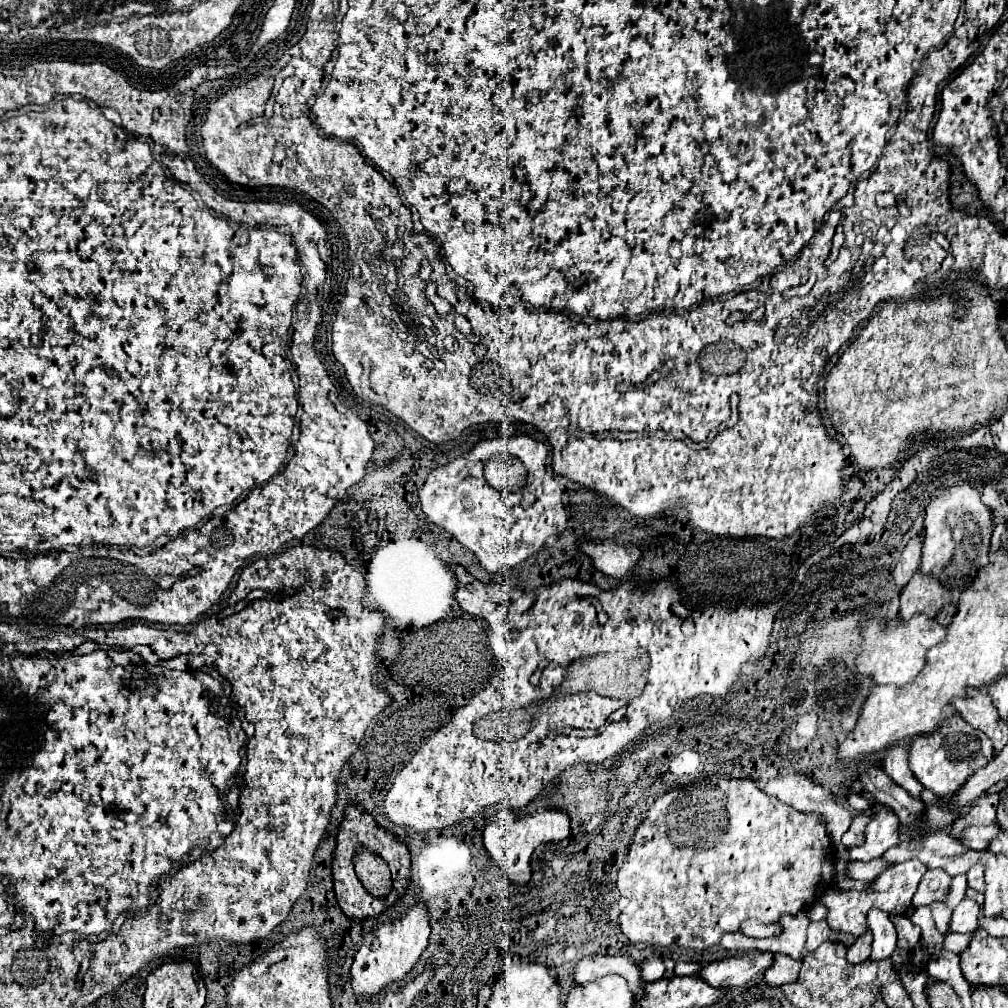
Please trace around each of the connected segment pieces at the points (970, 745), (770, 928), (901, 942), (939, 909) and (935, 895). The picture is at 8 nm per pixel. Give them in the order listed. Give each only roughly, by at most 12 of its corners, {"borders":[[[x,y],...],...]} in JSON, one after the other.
{"borders":[[[959,714],[909,748],[911,772],[951,802],[995,758]],[[745,922],[741,932],[749,938],[779,938],[781,924]],[[891,914],[897,928],[897,950],[913,950],[921,940],[919,926]],[[943,903],[929,906],[938,931],[945,935],[952,910]],[[927,870],[919,882],[913,904],[943,902],[951,876]]]}

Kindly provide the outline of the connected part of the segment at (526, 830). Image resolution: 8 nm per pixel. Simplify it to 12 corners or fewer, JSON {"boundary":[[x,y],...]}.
{"boundary":[[499,810],[483,832],[493,864],[523,886],[531,854],[569,836],[569,818]]}

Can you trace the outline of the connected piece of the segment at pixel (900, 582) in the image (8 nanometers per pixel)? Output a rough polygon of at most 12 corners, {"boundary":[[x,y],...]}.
{"boundary":[[923,534],[911,538],[893,572],[899,590],[919,568]]}

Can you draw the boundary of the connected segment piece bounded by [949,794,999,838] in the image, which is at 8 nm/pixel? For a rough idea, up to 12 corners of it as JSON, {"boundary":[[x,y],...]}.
{"boundary":[[997,794],[975,800],[973,810],[957,818],[951,836],[959,838],[967,826],[995,822]]}

